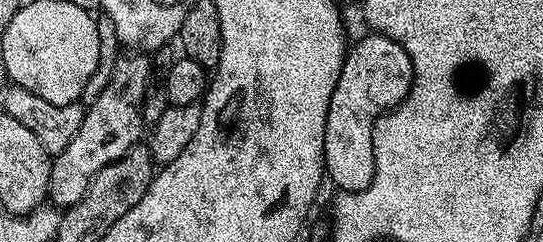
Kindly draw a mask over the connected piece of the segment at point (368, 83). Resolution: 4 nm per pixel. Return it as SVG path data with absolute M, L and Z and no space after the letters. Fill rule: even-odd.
M383 33L367 35L345 53L323 132L325 175L346 192L368 188L373 180L372 127L376 117L403 101L412 86L412 63L401 44Z

